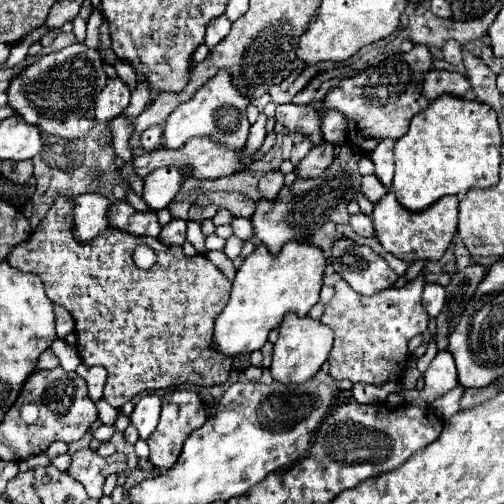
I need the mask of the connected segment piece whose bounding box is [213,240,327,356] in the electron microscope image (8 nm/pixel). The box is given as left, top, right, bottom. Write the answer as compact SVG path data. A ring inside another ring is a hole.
M293 240L277 256L269 254L267 246L257 244L237 270L229 304L215 320L215 348L229 356L255 352L267 342L269 332L281 324L285 312L293 310L299 316L307 316L319 302L325 266L327 258L323 250L307 242Z

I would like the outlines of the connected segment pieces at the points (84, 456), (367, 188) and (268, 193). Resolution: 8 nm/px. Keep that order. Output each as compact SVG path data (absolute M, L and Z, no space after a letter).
M87 448L87 450L75 452L71 458L73 460L69 466L69 476L81 482L93 500L99 500L103 496L103 484L107 476L125 472L127 468L127 458L121 452L115 452L113 456L103 458L91 448Z
M371 174L371 176L363 176L361 190L363 190L363 194L365 194L373 204L377 204L377 202L389 192L389 188L383 186L383 184L377 180L375 174Z
M271 170L259 180L259 192L263 194L265 200L273 200L277 192L283 188L283 172L281 170Z

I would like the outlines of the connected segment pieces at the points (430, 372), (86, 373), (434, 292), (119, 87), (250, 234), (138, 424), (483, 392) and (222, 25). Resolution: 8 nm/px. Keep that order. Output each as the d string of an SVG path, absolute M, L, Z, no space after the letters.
M441 350L425 370L423 378L425 378L425 388L421 392L419 390L405 392L409 404L417 404L417 406L433 404L439 396L447 394L457 386L457 370L451 352Z
M79 364L75 372L77 372L85 382L87 382L89 398L91 398L93 402L101 400L101 396L103 396L103 386L105 386L105 378L107 378L105 368L101 368L101 366L87 366L87 364Z
M425 284L423 306L431 318L435 318L445 304L445 288L439 284Z
M121 78L107 80L107 86L103 88L101 96L97 96L93 110L95 110L95 120L97 122L109 122L115 116L119 116L127 106L129 106L131 92L123 84Z
M233 218L231 226L233 226L235 236L241 238L243 242L247 242L247 240L255 240L255 232L253 232L253 224L251 224L251 220L247 220L247 218Z
M143 396L131 414L131 424L139 430L141 438L149 438L149 434L155 430L161 414L161 398L159 396Z
M491 384L489 388L467 388L461 398L461 408L473 408L473 406L497 396L499 392L501 392L499 384Z
M219 16L217 20L209 22L207 34L205 34L205 44L207 44L207 48L211 50L219 40L223 40L223 38L227 36L229 28L231 28L231 22L229 22L225 16Z

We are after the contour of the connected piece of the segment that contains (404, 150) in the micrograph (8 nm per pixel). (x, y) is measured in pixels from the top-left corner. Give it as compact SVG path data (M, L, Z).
M441 96L429 104L425 112L419 112L407 130L395 144L395 178L393 192L397 202L411 212L421 212L429 208L443 196L463 194L469 188L493 188L499 182L499 162L501 162L501 132L497 124L497 114L489 104L477 100L461 100L453 96Z

